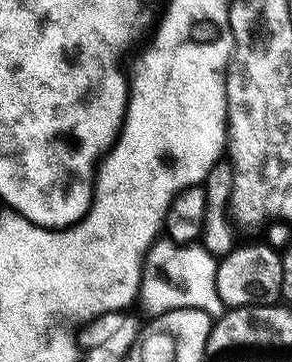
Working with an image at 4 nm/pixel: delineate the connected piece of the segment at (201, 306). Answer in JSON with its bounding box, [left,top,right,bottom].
[138,236,225,316]

